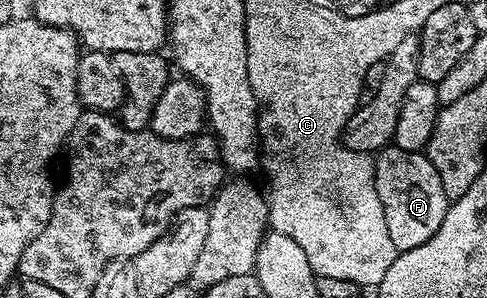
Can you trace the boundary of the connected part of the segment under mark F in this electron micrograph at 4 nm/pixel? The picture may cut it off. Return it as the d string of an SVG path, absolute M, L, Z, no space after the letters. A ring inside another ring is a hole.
M395 144L378 150L374 158L374 177L379 201L383 204L387 231L398 252L419 247L442 226L450 201L444 194L439 173L426 154L404 151Z

